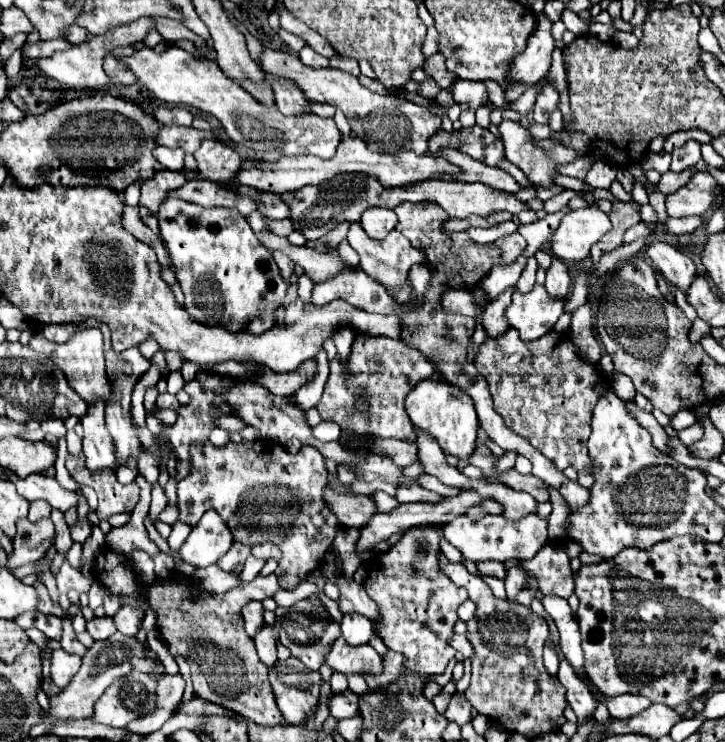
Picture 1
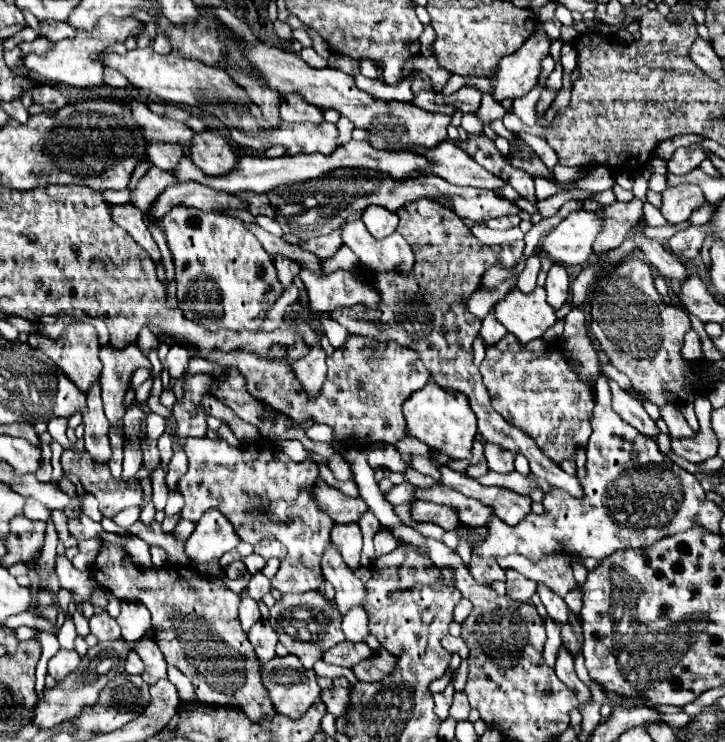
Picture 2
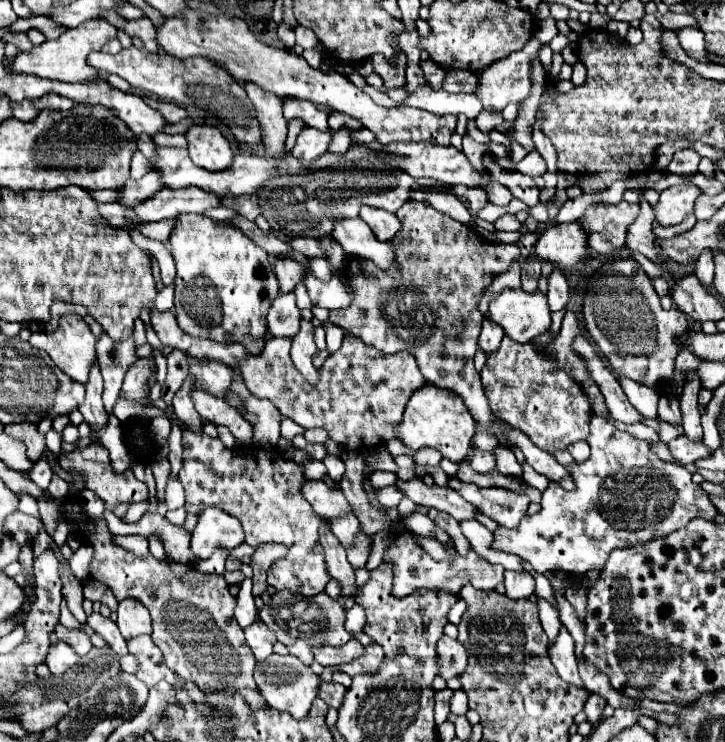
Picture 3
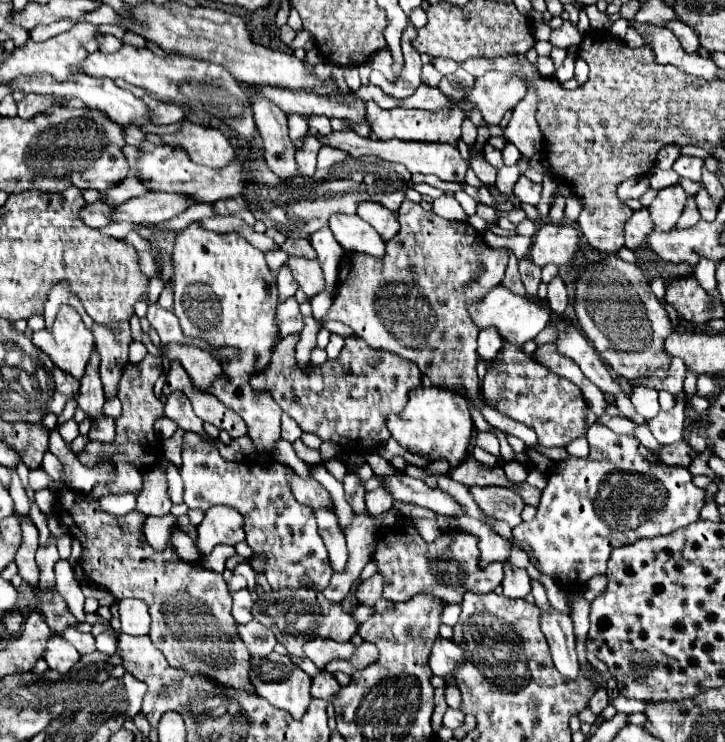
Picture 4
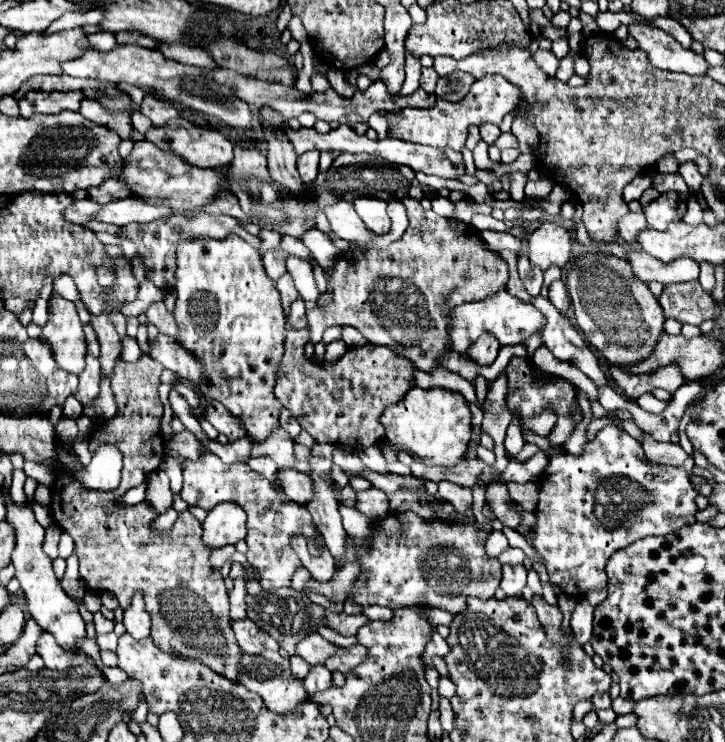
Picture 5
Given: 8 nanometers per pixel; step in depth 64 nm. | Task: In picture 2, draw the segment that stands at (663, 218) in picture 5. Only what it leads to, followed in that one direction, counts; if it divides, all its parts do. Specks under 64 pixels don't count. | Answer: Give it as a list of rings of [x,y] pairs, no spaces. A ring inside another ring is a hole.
[[[686,184],[686,186],[676,186],[676,188],[666,188],[662,192],[662,206],[660,212],[662,216],[672,222],[684,222],[690,218],[690,214],[706,204],[706,198],[700,190],[698,184]]]

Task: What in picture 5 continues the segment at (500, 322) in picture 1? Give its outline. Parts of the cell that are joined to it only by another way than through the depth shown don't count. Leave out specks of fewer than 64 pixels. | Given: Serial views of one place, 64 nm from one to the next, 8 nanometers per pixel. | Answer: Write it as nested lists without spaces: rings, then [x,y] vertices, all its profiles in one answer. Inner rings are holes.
[[[484,332],[484,336],[480,336],[470,346],[468,356],[478,364],[492,364],[494,358],[498,356],[498,348],[500,348],[500,344],[496,342],[496,338],[490,332]]]

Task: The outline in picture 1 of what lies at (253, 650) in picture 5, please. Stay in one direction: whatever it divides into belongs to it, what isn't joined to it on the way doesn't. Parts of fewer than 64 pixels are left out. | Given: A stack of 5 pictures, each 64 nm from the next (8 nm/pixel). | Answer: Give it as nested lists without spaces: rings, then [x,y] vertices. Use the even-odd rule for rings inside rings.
[[[270,626],[260,628],[260,632],[254,636],[254,642],[256,642],[256,650],[258,650],[260,660],[268,668],[274,668],[276,662],[278,662],[278,656],[276,656],[276,634],[274,634],[274,630]]]

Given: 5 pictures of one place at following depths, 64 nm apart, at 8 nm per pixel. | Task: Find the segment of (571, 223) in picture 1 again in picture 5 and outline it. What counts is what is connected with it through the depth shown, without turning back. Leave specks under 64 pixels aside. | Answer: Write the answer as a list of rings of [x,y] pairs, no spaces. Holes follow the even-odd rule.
[[[542,222],[528,238],[528,258],[532,266],[546,270],[548,266],[568,264],[572,254],[572,234],[552,222]]]

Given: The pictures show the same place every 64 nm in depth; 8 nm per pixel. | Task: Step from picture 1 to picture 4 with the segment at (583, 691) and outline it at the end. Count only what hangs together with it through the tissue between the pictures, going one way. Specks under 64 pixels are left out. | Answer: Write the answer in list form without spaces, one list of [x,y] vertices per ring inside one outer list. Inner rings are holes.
[[[550,608],[548,614],[542,614],[540,624],[550,646],[554,666],[558,668],[562,676],[576,678],[578,676],[578,660],[576,660],[576,650],[574,650],[576,638],[574,638],[570,616],[560,614],[554,608]]]

